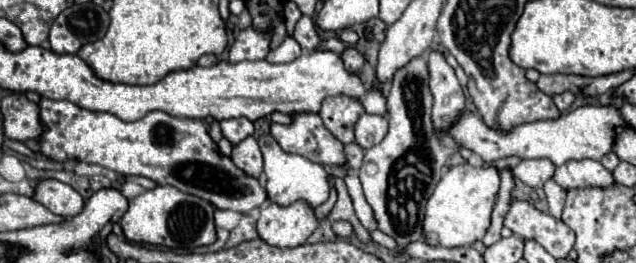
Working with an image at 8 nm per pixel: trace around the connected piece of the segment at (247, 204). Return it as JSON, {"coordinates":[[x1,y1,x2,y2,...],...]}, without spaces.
{"coordinates":[[41,98,39,114,43,132,37,146,43,156,55,162,77,160,115,170,123,176,145,176,169,184,181,192,205,198,215,208,247,214,267,200,259,180,241,172,231,158,221,156,201,120,177,118,167,112,149,112,141,120,125,122,109,112,91,112,67,100]]}

